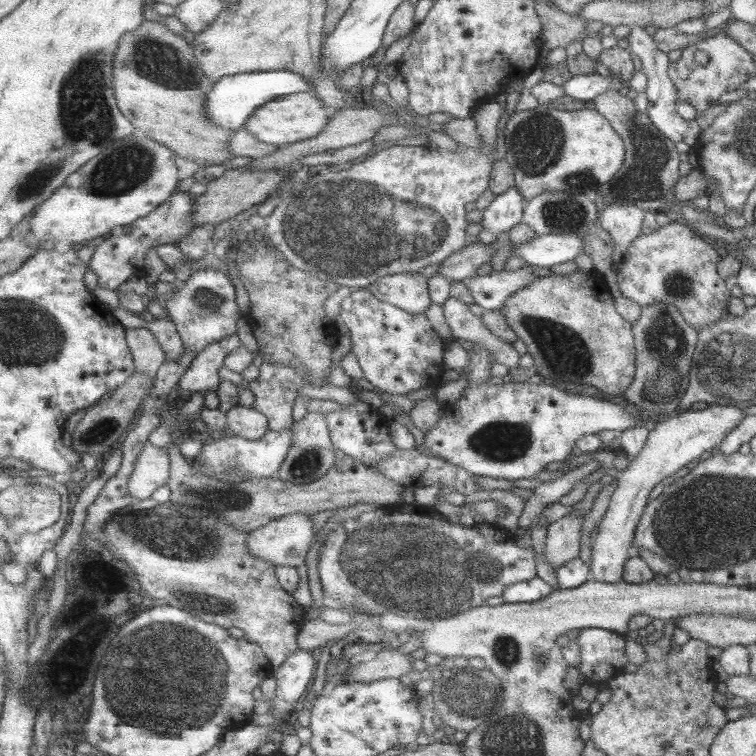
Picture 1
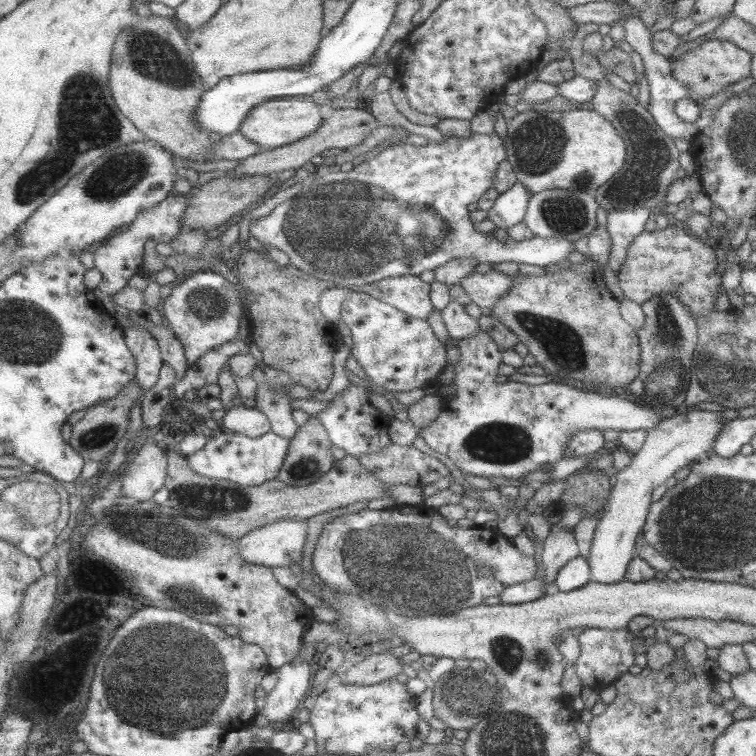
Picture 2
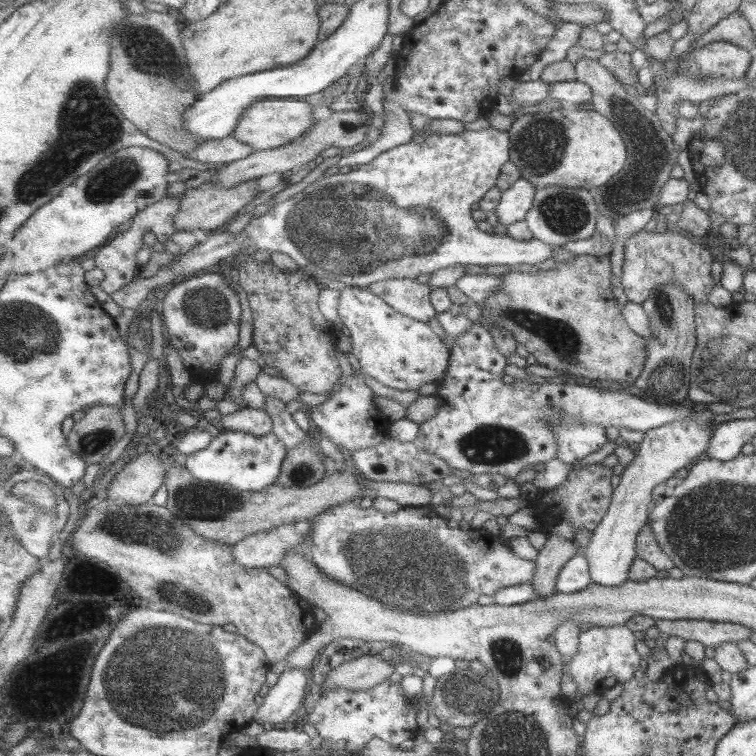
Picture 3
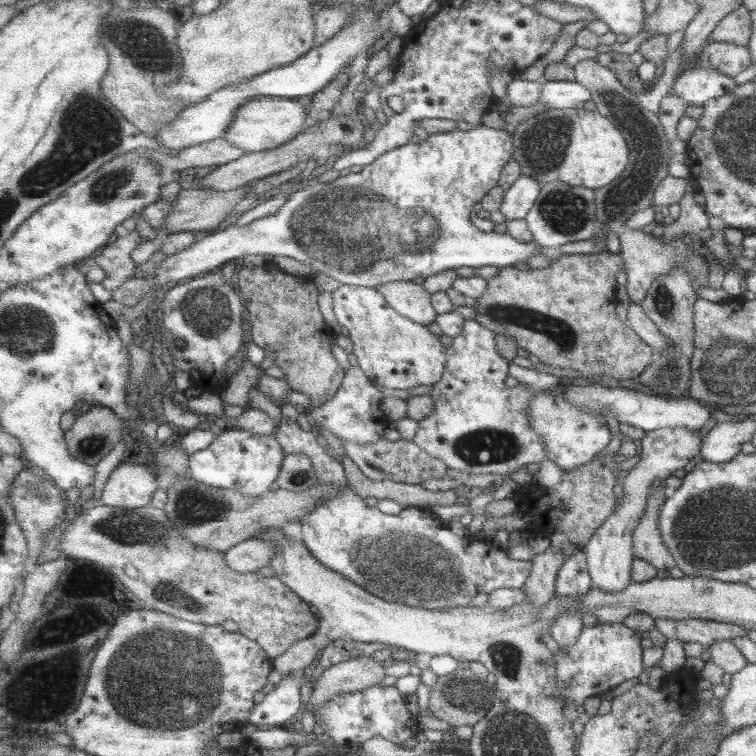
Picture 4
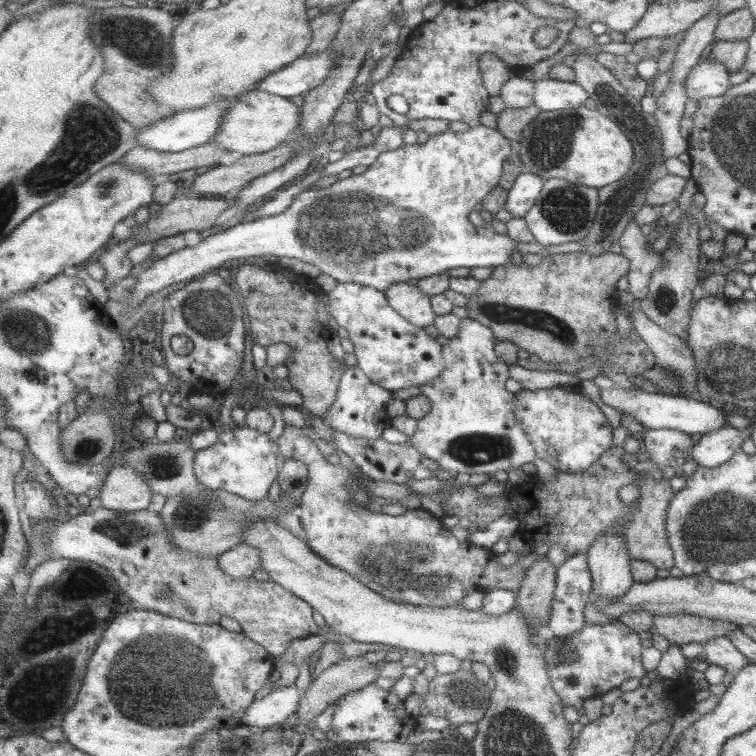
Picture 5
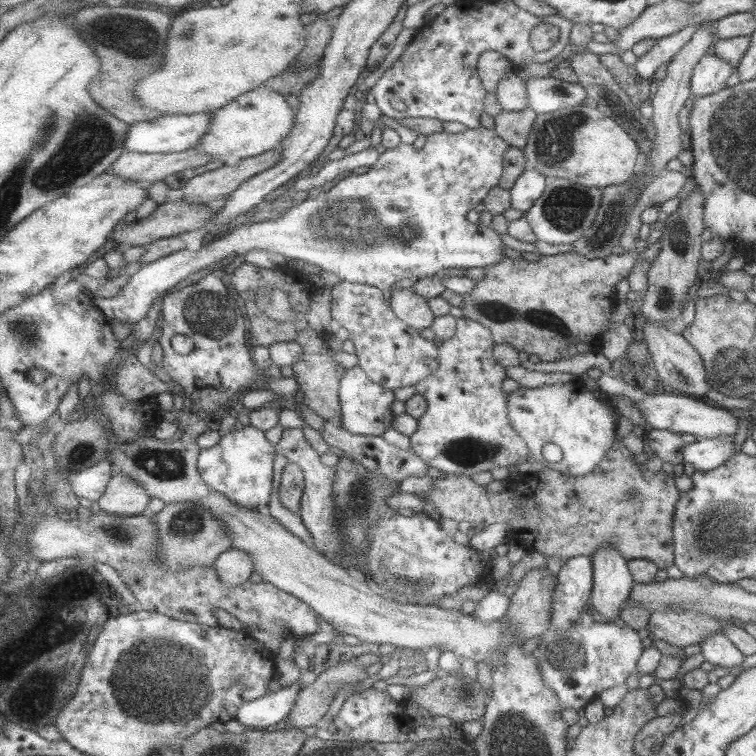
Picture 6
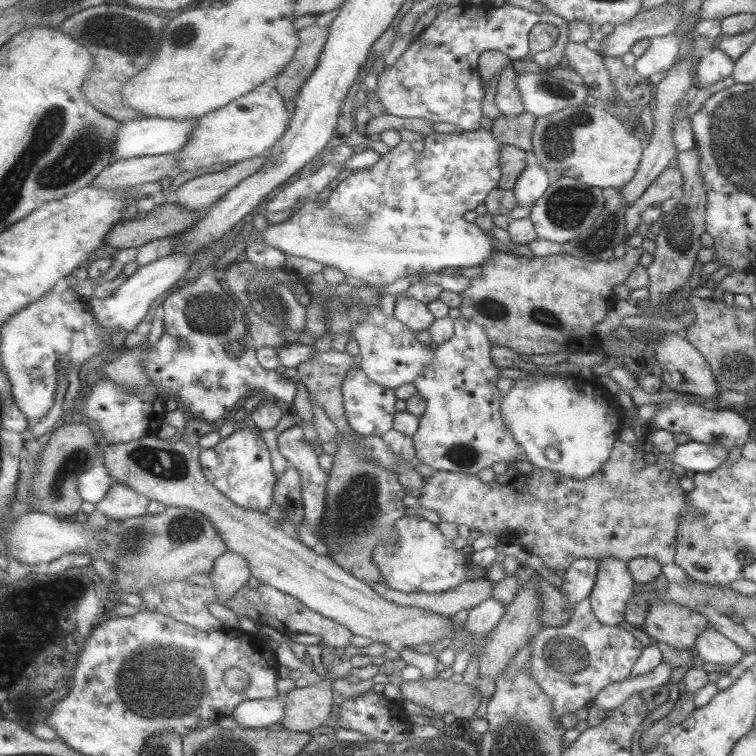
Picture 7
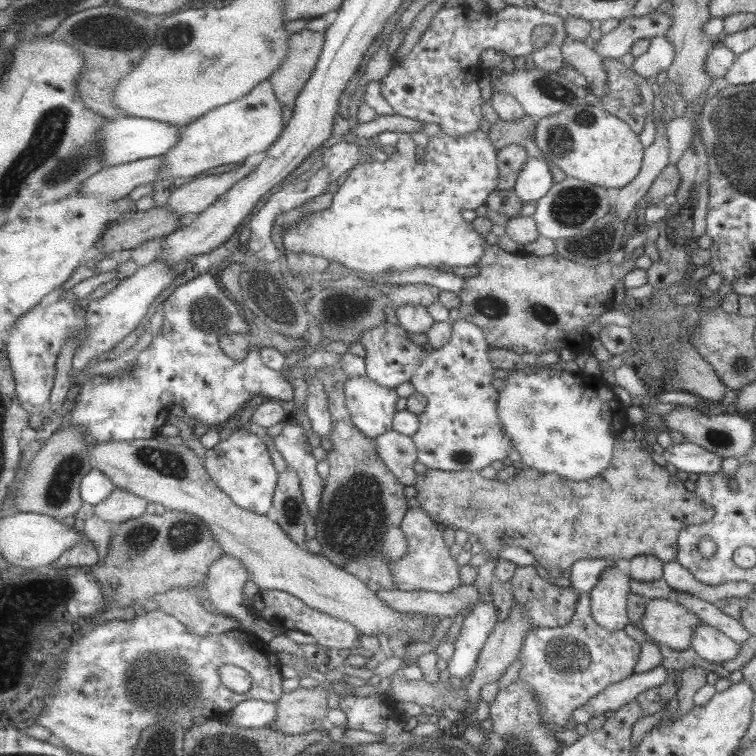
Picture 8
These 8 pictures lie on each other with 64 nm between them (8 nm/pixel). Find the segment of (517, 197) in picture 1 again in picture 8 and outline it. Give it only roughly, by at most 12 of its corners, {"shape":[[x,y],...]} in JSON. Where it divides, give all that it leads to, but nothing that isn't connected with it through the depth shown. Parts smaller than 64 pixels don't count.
{"shape":[[528,158],[514,190],[522,202],[544,197],[554,184],[544,159]]}

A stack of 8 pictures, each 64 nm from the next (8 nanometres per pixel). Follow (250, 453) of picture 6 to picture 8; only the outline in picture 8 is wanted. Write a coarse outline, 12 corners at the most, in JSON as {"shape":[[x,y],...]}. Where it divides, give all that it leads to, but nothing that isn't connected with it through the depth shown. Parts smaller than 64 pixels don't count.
{"shape":[[248,427],[204,462],[234,502],[274,516],[281,473]]}

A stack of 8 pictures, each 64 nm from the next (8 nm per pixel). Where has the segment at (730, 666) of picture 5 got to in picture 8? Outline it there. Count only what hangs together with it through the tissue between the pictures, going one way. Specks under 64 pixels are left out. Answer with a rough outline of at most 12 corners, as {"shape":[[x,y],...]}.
{"shape":[[698,623],[691,648],[708,662],[736,658],[741,646]]}

